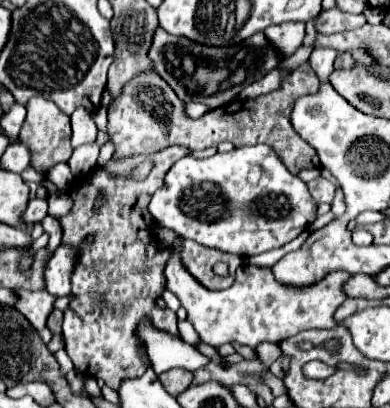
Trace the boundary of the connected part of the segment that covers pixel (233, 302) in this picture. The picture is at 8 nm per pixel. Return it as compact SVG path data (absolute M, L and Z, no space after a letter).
M174 256L166 266L166 288L178 296L180 304L188 312L188 320L194 324L204 344L214 348L228 342L258 346L260 342L280 342L310 328L334 328L334 312L346 300L344 284L350 280L350 276L352 274L348 272L334 272L318 284L298 290L276 282L270 268L248 264L236 270L236 280L230 288L214 292L200 286Z

